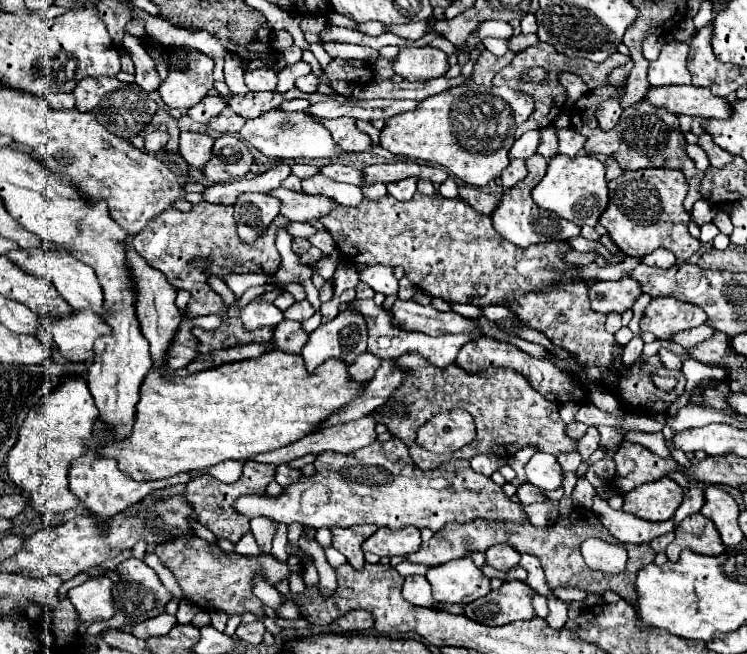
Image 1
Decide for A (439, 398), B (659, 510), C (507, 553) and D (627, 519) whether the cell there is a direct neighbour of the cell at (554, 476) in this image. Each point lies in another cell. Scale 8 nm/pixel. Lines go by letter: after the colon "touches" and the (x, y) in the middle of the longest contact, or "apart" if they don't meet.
A: touches (547, 453)
B: apart
C: apart
D: apart

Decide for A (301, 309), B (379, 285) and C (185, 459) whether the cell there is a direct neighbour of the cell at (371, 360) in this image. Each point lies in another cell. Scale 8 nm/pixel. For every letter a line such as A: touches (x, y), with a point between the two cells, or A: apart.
A: apart
B: apart
C: touches (353, 377)

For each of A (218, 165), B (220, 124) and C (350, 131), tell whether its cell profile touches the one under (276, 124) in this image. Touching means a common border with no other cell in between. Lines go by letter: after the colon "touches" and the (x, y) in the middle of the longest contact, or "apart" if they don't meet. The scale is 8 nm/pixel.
A: touches (242, 140)
B: touches (242, 126)
C: touches (332, 136)

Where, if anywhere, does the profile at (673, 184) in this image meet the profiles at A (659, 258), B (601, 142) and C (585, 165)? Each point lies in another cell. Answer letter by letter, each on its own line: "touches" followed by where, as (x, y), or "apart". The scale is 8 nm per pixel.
A: touches (661, 247)
B: touches (669, 168)
C: touches (608, 202)

